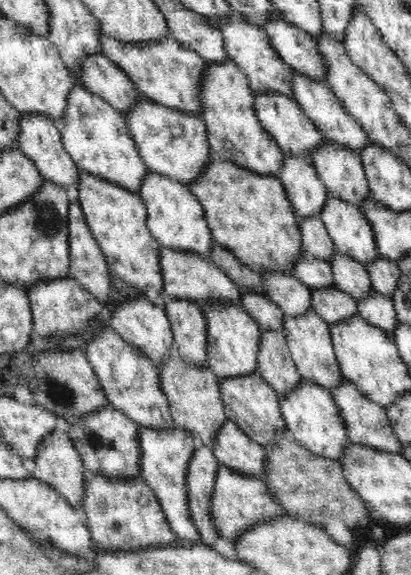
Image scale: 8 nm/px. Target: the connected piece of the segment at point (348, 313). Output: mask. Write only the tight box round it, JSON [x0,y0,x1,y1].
[311,285,359,324]

